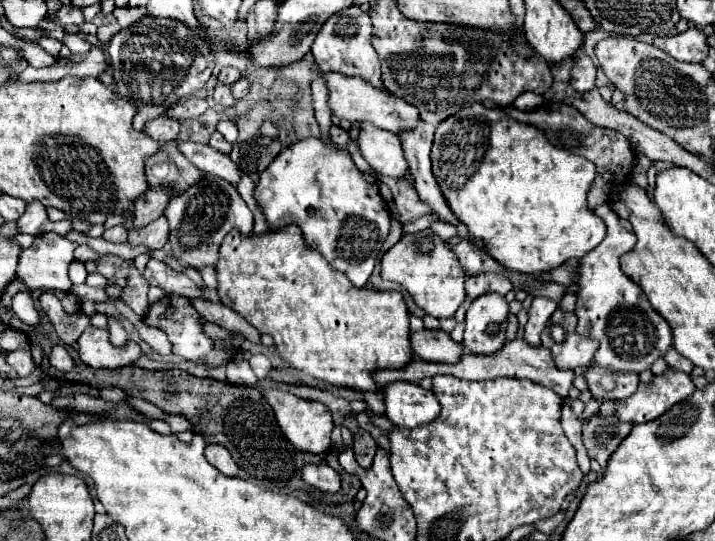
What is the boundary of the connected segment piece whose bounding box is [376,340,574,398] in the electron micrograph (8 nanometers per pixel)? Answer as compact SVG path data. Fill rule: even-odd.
M512 340L512 342L506 342L500 352L490 354L490 356L464 354L458 364L436 364L436 362L424 362L424 360L416 358L404 370L378 370L376 384L378 386L386 386L386 384L396 382L396 380L418 382L418 380L422 380L426 376L436 376L436 374L452 374L456 378L466 378L466 380L496 380L496 378L530 380L530 382L536 382L536 384L542 384L542 386L554 390L560 398L568 398L568 390L572 388L572 382L574 382L574 370L556 368L548 348L544 348L544 346L532 348L524 340Z

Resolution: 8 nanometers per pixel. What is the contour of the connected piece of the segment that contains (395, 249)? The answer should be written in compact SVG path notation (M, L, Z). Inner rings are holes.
M430 230L416 232L414 240L400 240L396 242L380 260L382 264L382 278L392 280L404 286L410 296L414 298L416 306L420 306L426 314L434 318L450 318L458 310L458 306L466 300L464 280L466 272L460 266L456 254L444 244L444 240Z

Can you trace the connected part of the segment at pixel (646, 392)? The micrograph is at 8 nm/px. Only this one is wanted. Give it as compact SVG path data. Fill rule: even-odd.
M668 370L662 376L654 376L650 384L638 386L638 390L616 402L616 416L624 422L650 422L670 410L674 404L690 398L696 392L690 376L684 372Z

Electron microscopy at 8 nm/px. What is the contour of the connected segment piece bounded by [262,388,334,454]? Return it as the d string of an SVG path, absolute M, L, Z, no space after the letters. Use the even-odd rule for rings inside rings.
M268 388L262 394L268 400L268 404L272 406L280 430L298 450L304 450L304 452L310 452L310 454L322 454L330 448L330 434L332 434L334 422L332 422L332 414L330 414L328 406L324 406L322 402L298 398L290 392L276 390L276 388Z

